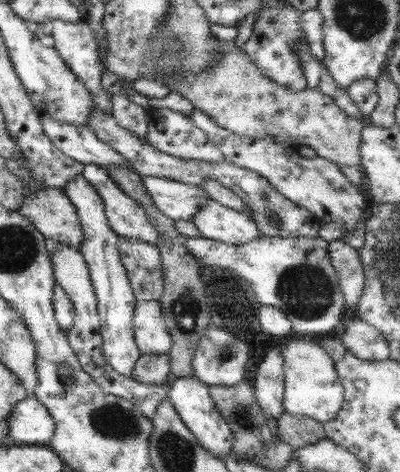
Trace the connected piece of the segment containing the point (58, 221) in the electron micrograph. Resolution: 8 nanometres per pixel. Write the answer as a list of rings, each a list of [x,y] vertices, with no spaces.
[[[48,188],[26,194],[17,210],[49,243],[64,243],[79,250],[84,240],[76,207],[63,188]]]

